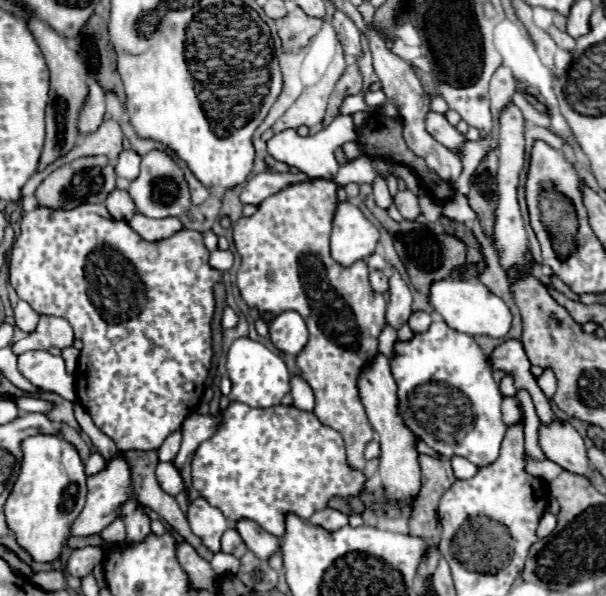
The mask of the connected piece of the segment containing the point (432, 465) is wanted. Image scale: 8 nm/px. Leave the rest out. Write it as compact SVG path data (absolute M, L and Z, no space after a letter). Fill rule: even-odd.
M418 455L420 469L422 469L422 487L418 495L414 495L408 503L408 533L416 537L426 537L436 541L440 537L440 523L438 523L438 501L448 487L456 481L452 475L450 459Z

